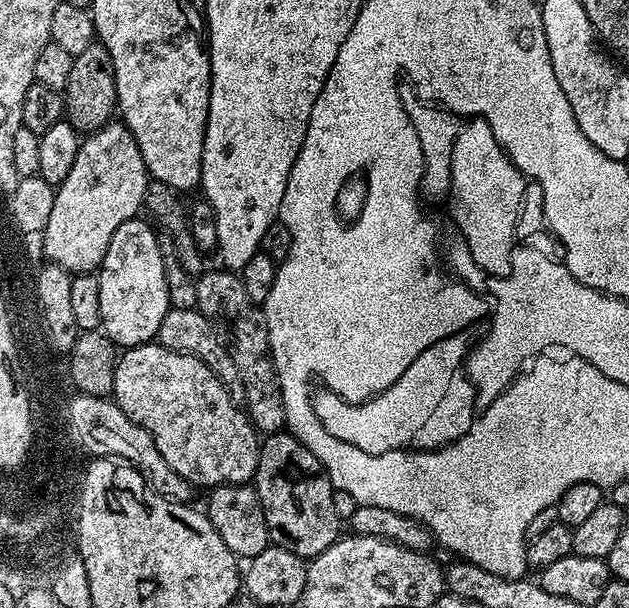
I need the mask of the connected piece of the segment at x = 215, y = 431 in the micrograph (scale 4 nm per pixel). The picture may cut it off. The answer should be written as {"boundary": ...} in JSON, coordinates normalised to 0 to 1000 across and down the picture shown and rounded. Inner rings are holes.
{"boundary":[[[251,564],[216,567],[197,581],[202,582],[183,595],[180,658],[205,689],[237,709],[250,742],[262,748],[262,762],[310,801],[394,796],[409,775],[415,719],[391,678],[361,648],[345,617],[339,617],[320,590],[277,581]]]}

